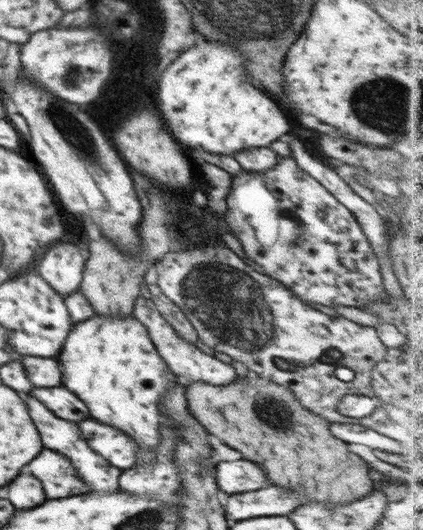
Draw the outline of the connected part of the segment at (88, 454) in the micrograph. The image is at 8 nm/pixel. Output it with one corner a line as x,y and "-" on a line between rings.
28,398
26,400
28,404
28,410
30,410
30,416
32,416
32,422
36,424
40,436
42,436
42,444
44,448
50,448
50,450
58,450
60,454
64,454
72,466
76,468
80,480
84,480
90,488
90,492
116,492
118,490
118,476
120,476
120,470
116,466
110,466
100,454
94,454
86,440
80,436
80,430
74,422
64,422
62,418
56,418
54,414
48,412
48,408
44,404
40,404
36,398

